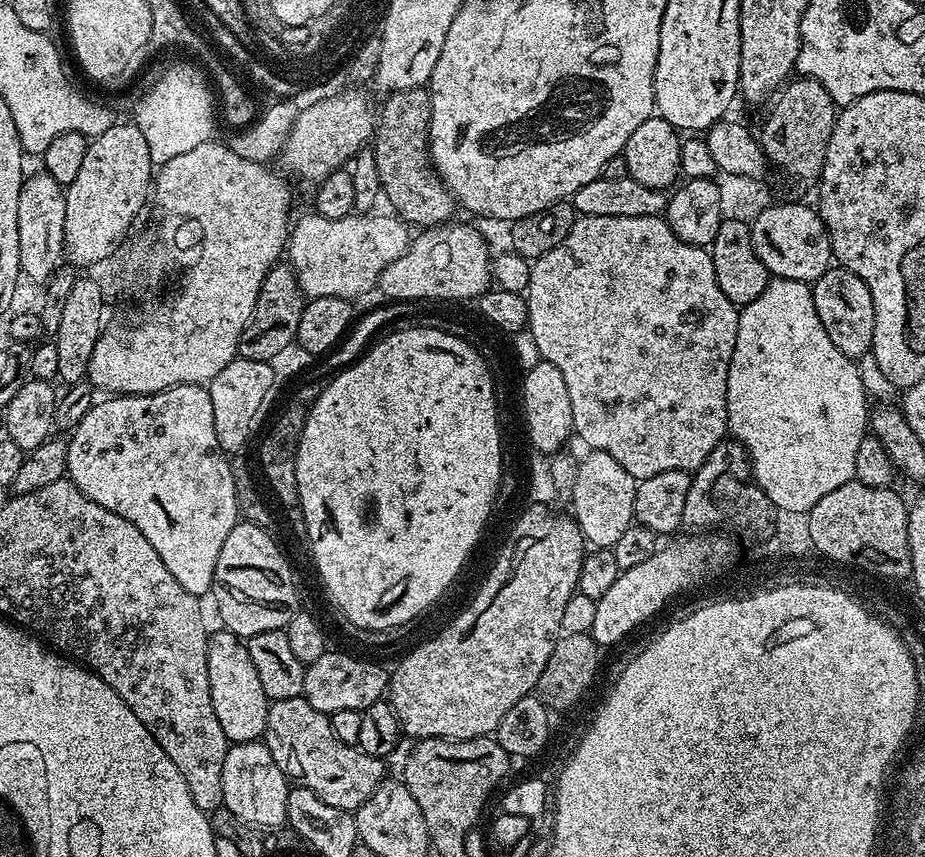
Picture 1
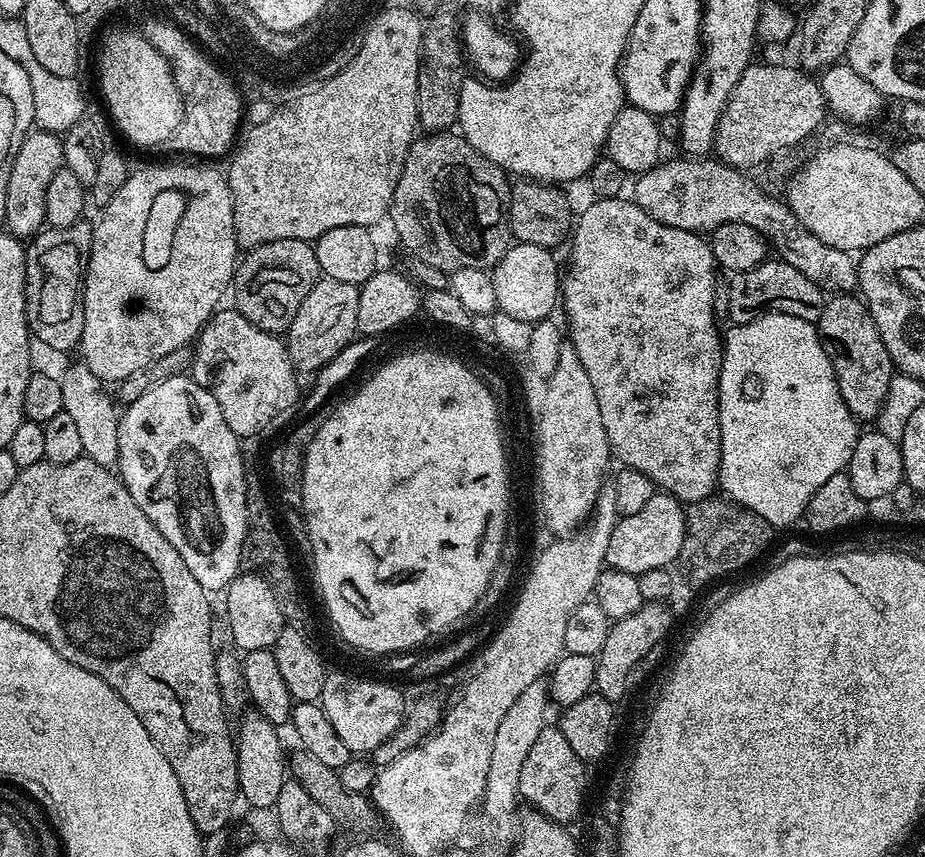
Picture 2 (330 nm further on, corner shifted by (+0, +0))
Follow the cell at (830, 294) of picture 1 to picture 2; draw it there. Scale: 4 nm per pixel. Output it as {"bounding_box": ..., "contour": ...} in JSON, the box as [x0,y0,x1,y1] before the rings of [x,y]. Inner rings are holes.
{"bounding_box":[818,294,894,421],"contour":[[[836,294],[825,303],[818,327],[820,341],[824,343],[826,354],[834,366],[842,402],[846,402],[850,414],[857,421],[875,421],[890,390],[894,365],[878,334],[878,326],[874,326],[870,310],[859,295]]]}

